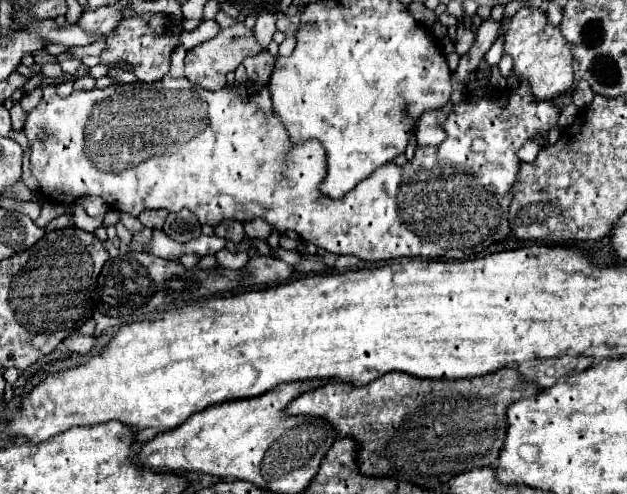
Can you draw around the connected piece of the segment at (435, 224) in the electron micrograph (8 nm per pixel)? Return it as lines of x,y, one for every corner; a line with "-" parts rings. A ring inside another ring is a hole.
176,47
172,53
172,71
166,73
166,77
158,83
128,83
128,85
110,85
106,89
92,89
92,91
72,91
70,97
62,99
56,95
54,87
46,87
44,89
44,99
42,103
32,109
28,113
28,119
24,123
24,133
30,141
30,171
32,175
38,179
40,183
40,191
42,195
54,203
54,205
70,205
74,201
78,201
80,197
88,197
88,195
98,195
106,201
106,205
110,209
116,211
126,211
134,217
138,217
144,209
166,209
166,211
180,211
184,207
188,207
198,219
200,223
208,223
208,225
216,225
222,219
236,219
236,221
252,221
256,217
266,219
268,223
272,223
278,231
296,231
304,241
316,243
320,249
326,249
330,253
338,253
338,255
356,255
364,261
390,261
390,259
400,259
400,257
428,257
428,259
448,259
448,261
458,261
458,259
468,259
480,251
484,251
488,245
508,237
510,227
508,227
508,205
512,201
512,183
516,179
520,161
516,157
516,151
526,143
526,139
538,137
540,145
546,143
548,137
548,129
554,127
558,123
558,115
560,109
552,103
552,101
536,101
530,87
526,83
520,83
520,87
516,91
504,91
498,97
470,97
466,101
462,101
460,105
456,105
452,109
452,113
448,115
448,119
444,121
444,129
448,133
448,139
440,145
440,147
420,147
414,153
414,159
410,163
406,163
404,167
396,167
394,163
388,163
384,167
380,167
380,171
374,171
368,179
360,181
350,193
346,193
342,199
334,201
326,195
322,195
318,191
320,181
326,175
326,157
324,157
324,149
322,145
318,145
318,141
308,141
304,145
298,147
290,147
288,135
284,131
284,125
278,121
278,117
274,113
264,113
262,109
258,109
254,103
238,97
232,89
222,89
222,91
208,91
202,87
194,87
182,73
180,73
180,53
186,53
184,47
-
46,127
48,139
42,145
38,139
38,129

